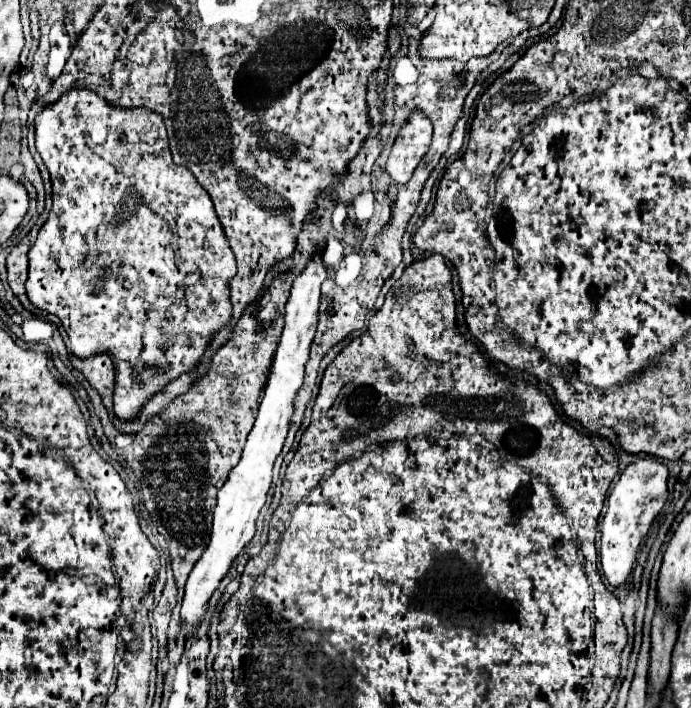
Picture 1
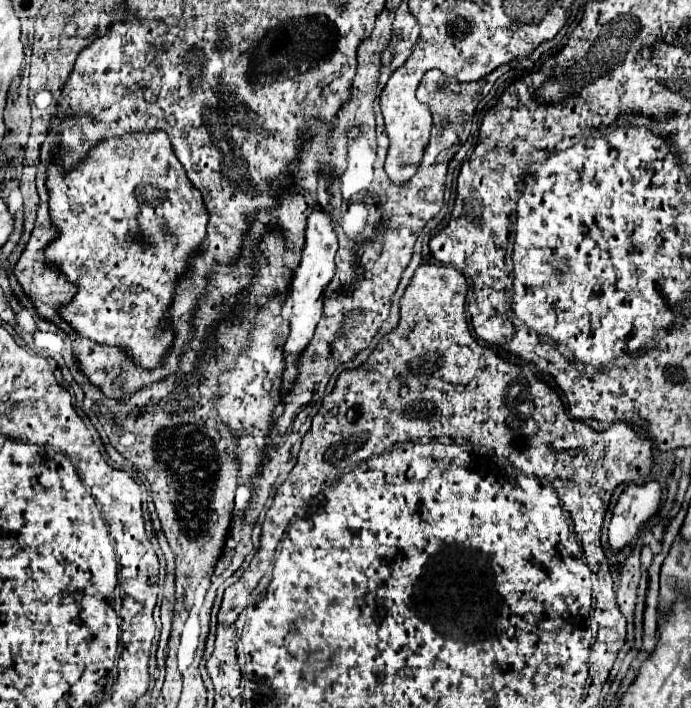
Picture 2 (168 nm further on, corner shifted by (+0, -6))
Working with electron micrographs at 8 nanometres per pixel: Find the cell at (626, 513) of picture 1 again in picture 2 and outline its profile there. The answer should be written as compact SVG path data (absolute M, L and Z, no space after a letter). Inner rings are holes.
M646 482L646 484L628 484L628 488L622 492L614 516L608 530L608 542L614 552L628 546L636 534L638 528L658 512L660 506L660 484L658 482Z

